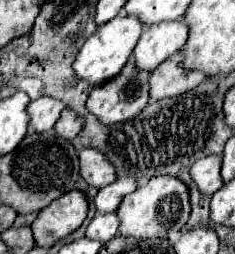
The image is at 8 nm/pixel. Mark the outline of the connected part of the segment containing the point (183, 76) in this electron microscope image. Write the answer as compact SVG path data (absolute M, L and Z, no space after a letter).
M179 51L167 59L167 63L161 63L149 77L149 99L161 101L165 97L177 97L185 91L191 91L197 87L205 75L201 71L183 71L179 67L181 55Z

